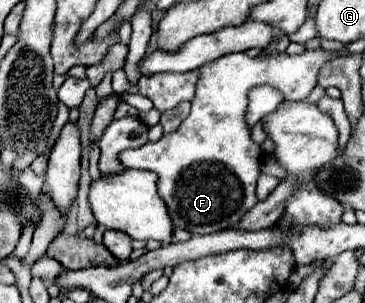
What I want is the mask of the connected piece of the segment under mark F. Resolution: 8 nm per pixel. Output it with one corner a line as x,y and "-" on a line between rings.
306,49
298,55
272,55
272,57
248,57
246,53
230,53
224,57
218,57
216,61
210,61
198,69
200,79
196,83
196,95
192,99
192,111
190,115
182,121
180,129
176,133
164,135
156,143
146,143
138,149
124,151
120,155
122,165
130,169
146,169
158,173
158,193
166,201
170,217
176,227
188,229
190,233
206,235
206,233
216,233
222,229
232,227
234,223
240,221
242,213
246,209
254,207
258,203
256,199
256,179
260,175
260,159
262,151
260,147
252,141
250,129
244,123
244,111
246,111
246,93
254,85
274,85
284,93
286,101
302,101
310,95
310,91
318,83
320,69
324,63
332,61
338,57
338,51
326,51
326,49

